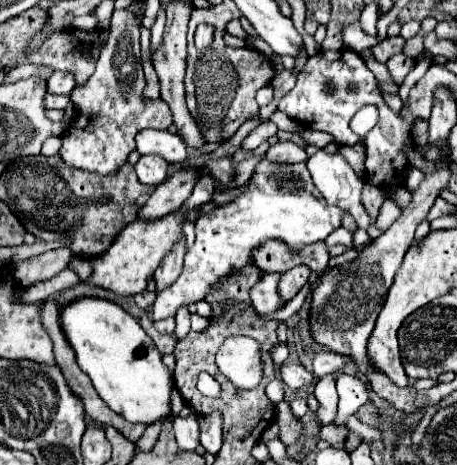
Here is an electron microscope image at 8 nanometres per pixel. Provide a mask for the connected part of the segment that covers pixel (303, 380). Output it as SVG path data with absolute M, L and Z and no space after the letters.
M282 363L278 367L278 373L280 373L284 385L288 385L292 389L302 389L312 383L312 375L302 365L296 365L296 363Z

